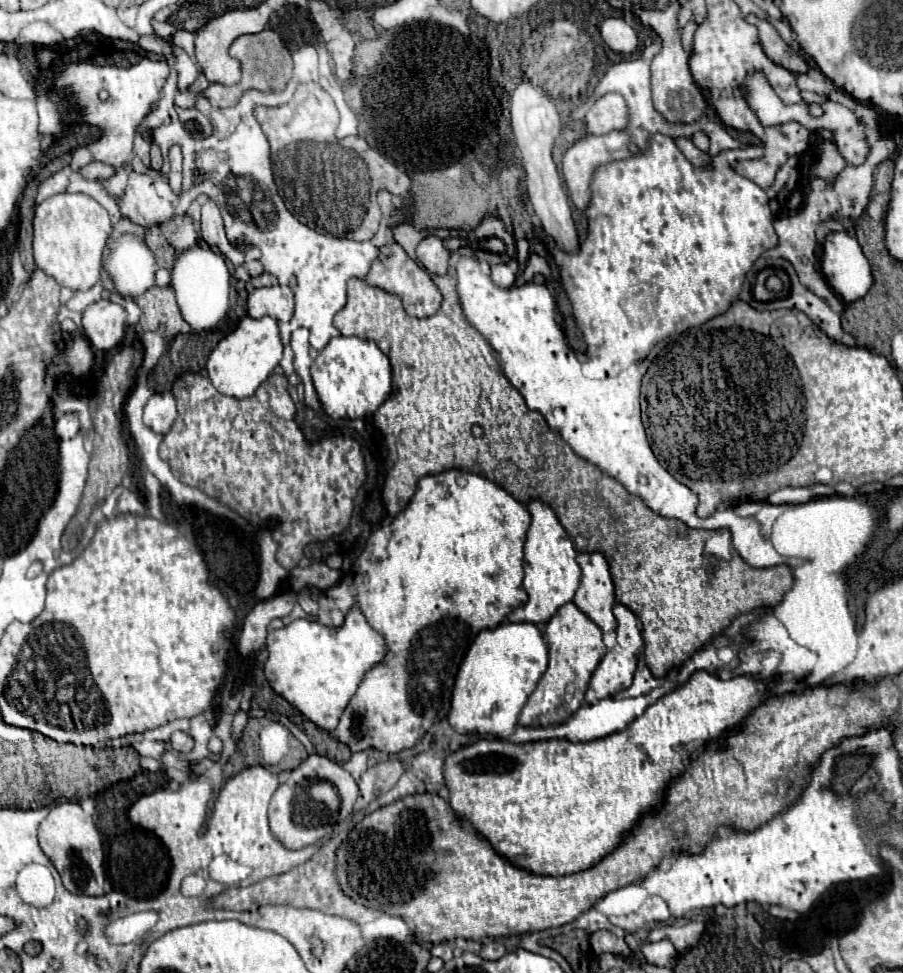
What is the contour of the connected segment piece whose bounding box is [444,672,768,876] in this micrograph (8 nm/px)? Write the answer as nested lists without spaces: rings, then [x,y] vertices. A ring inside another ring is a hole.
[[[696,672],[686,684],[682,684],[674,692],[668,692],[666,696],[662,696],[656,704],[648,706],[642,716],[638,716],[636,720],[632,720],[628,724],[628,728],[624,728],[620,732],[614,732],[610,736],[598,738],[598,740],[578,742],[578,744],[568,742],[568,740],[544,740],[544,742],[528,742],[528,744],[514,744],[514,742],[508,742],[508,740],[500,740],[500,738],[478,740],[474,744],[458,748],[444,762],[444,784],[446,784],[448,792],[450,792],[448,802],[450,802],[450,806],[452,806],[452,810],[454,810],[458,820],[468,822],[486,842],[490,842],[490,846],[502,858],[506,858],[510,864],[514,864],[514,866],[518,866],[522,870],[528,870],[528,872],[538,874],[538,876],[564,876],[564,874],[574,874],[578,870],[586,870],[592,864],[596,864],[598,860],[602,860],[610,850],[614,850],[618,846],[618,842],[624,838],[624,832],[630,832],[638,824],[638,820],[640,820],[640,816],[644,812],[654,810],[662,802],[668,782],[674,776],[684,772],[684,764],[688,762],[688,758],[694,752],[700,752],[708,742],[716,740],[724,732],[728,732],[734,726],[738,726],[744,720],[744,716],[748,716],[766,698],[766,694],[768,694],[766,684],[762,684],[758,680],[752,680],[748,676],[732,676],[728,680],[720,680],[714,674]]]

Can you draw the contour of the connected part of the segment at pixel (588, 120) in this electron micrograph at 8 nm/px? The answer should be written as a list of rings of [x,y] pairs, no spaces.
[[[618,94],[600,96],[584,116],[588,134],[608,134],[612,130],[624,130],[628,124],[626,102]]]

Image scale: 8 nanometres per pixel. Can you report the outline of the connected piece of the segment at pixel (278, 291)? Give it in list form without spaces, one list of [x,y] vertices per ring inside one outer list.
[[[282,286],[258,288],[248,296],[248,314],[256,320],[270,316],[278,322],[288,322],[294,314],[294,294]]]

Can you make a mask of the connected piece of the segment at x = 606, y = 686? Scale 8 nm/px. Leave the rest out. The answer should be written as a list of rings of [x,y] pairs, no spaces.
[[[614,604],[614,616],[616,616],[616,622],[618,622],[618,628],[616,628],[618,640],[616,640],[616,646],[606,652],[606,656],[604,656],[602,662],[598,664],[596,672],[592,674],[592,680],[590,680],[588,690],[586,690],[586,702],[588,702],[588,704],[596,704],[596,702],[602,700],[602,698],[610,698],[610,696],[614,696],[616,692],[626,690],[626,688],[632,684],[634,670],[636,670],[636,666],[638,666],[638,656],[640,656],[642,650],[644,650],[642,626],[640,626],[640,620],[634,616],[634,612],[632,612],[630,608],[626,608],[624,604]]]

